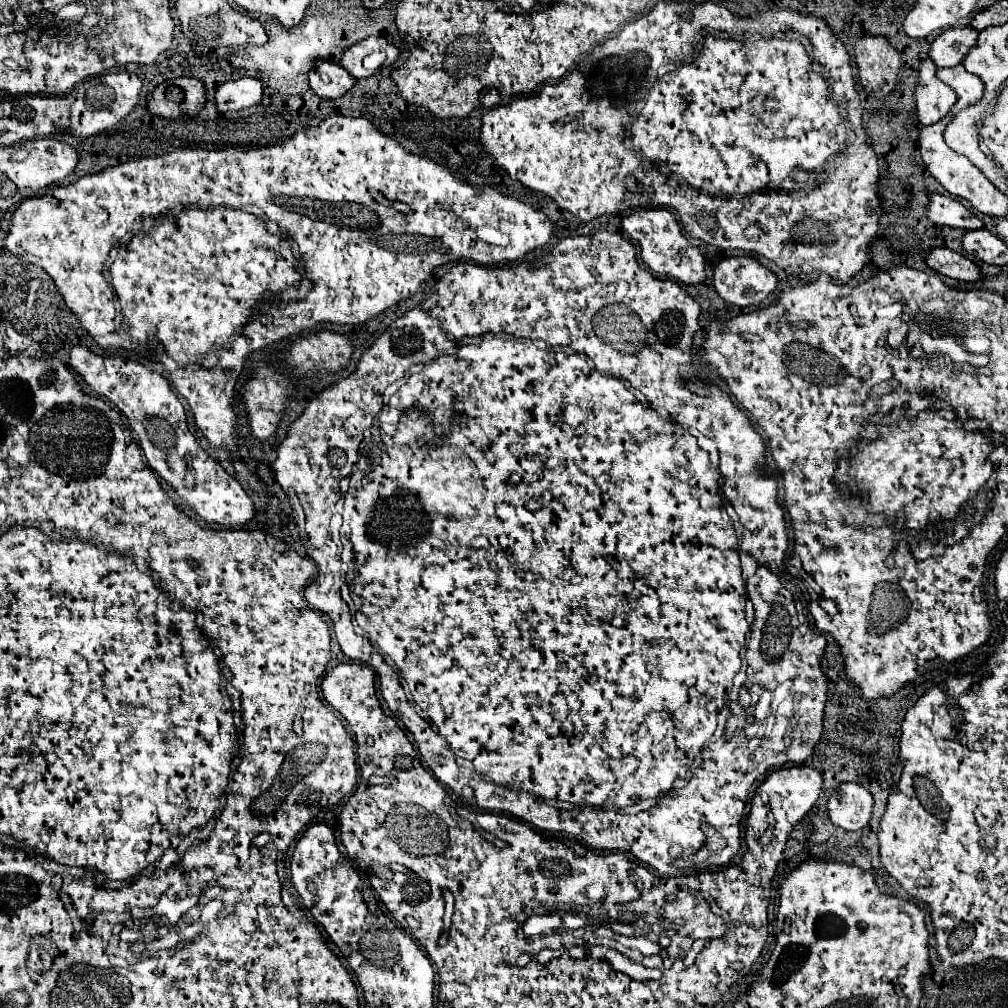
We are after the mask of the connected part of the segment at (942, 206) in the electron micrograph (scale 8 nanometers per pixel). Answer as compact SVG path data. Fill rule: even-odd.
M930 193L930 201L926 205L926 217L936 223L936 225L948 225L948 227L958 227L964 231L980 229L984 223L970 211L966 209L958 199Z

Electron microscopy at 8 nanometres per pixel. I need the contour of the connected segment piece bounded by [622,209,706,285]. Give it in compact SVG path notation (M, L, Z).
M642 209L622 219L622 229L640 245L640 257L650 271L678 279L684 285L696 285L704 281L704 257L702 253L682 235L678 221L668 209Z

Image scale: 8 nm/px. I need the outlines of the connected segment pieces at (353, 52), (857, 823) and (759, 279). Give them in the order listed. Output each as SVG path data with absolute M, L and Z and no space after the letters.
M366 37L342 53L340 65L348 69L352 77L364 79L374 75L382 67L390 67L398 59L398 55L400 51L388 39Z
M840 783L828 799L828 817L846 831L858 831L868 825L872 815L872 795L858 783Z
M728 257L714 265L714 291L738 307L760 305L776 285L778 277L752 257Z

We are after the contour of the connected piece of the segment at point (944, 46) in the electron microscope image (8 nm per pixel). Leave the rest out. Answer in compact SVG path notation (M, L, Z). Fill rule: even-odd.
M954 27L938 35L928 51L928 57L936 67L956 67L960 65L962 55L968 53L970 47L976 45L976 29L972 27Z

